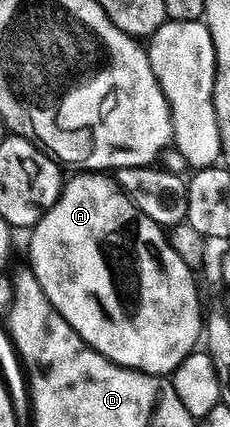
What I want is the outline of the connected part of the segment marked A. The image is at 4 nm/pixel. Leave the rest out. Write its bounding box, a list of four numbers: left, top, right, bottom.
[27,172,205,375]

